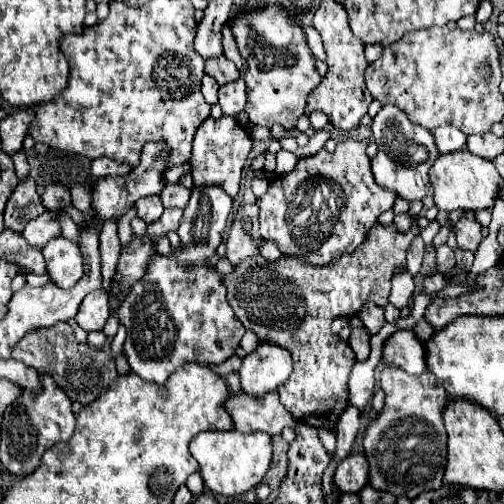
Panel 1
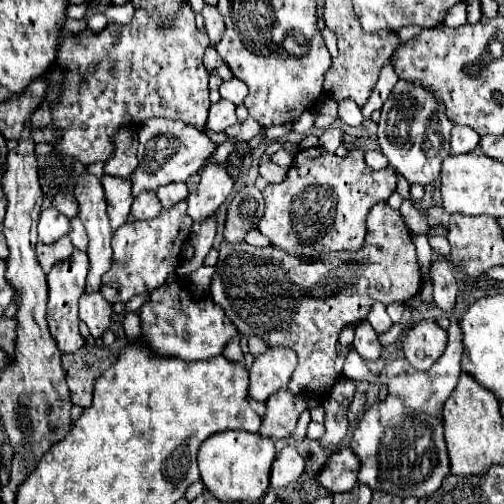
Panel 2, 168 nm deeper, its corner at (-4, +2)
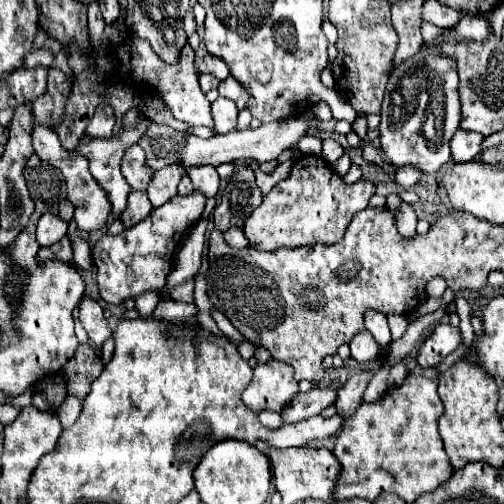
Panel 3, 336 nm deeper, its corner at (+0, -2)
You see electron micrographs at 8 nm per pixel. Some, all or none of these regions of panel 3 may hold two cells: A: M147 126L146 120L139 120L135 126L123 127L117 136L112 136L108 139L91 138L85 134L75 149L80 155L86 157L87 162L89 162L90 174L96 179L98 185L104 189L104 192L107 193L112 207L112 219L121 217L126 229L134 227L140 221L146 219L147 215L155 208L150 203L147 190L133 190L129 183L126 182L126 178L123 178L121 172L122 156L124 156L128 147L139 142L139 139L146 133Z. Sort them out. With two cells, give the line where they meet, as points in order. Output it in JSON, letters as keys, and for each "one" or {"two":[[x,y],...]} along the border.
{"A":{"two":[[133,190],[127,196],[127,206],[121,213],[121,216]]}}

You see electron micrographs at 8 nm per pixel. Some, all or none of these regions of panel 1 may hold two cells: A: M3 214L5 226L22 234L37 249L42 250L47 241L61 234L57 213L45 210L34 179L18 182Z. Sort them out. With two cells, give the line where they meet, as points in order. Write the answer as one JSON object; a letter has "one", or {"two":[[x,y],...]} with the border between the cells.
{"A":{"two":[[44,209],[24,226],[21,233]]}}

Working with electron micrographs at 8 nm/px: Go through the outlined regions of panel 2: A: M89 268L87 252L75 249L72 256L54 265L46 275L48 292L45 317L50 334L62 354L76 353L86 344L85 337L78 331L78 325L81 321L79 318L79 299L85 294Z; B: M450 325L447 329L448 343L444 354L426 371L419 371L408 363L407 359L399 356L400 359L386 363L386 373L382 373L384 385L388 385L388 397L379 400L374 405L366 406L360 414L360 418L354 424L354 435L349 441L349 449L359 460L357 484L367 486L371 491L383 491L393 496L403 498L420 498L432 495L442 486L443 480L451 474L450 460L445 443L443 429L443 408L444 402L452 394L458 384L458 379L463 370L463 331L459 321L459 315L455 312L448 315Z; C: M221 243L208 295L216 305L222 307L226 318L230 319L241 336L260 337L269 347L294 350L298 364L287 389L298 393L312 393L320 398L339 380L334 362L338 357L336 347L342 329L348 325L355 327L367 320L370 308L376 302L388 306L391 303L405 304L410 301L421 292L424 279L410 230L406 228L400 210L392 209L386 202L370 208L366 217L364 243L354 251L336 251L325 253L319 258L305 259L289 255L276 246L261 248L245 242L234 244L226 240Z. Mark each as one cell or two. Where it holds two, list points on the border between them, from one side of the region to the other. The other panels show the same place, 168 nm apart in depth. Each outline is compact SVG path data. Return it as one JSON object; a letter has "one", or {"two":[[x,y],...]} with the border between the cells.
{"A":"one","B":"one","C":"one"}

